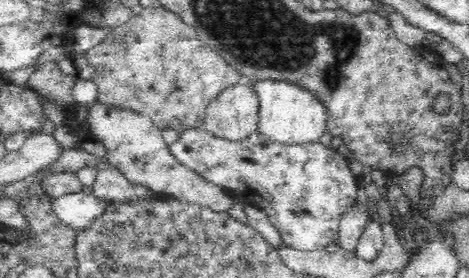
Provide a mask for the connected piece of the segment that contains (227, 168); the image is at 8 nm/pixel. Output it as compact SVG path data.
M203 127L182 131L179 139L169 147L178 162L196 171L217 188L222 188L236 202L262 208L270 222L280 232L283 242L290 248L324 250L328 244L339 243L342 214L346 212L348 206L356 202L359 183L350 169L349 161L336 149L324 146L319 140L304 144L282 144L258 130L244 140L228 140L208 132Z

